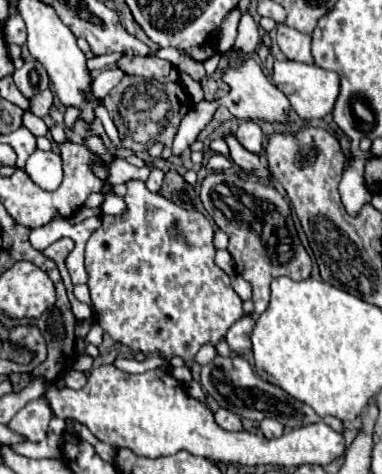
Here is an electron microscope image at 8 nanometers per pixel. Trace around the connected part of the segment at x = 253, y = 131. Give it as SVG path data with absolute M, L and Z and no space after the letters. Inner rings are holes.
M241 121L239 129L235 131L237 141L251 153L261 153L263 151L263 131L255 121Z

